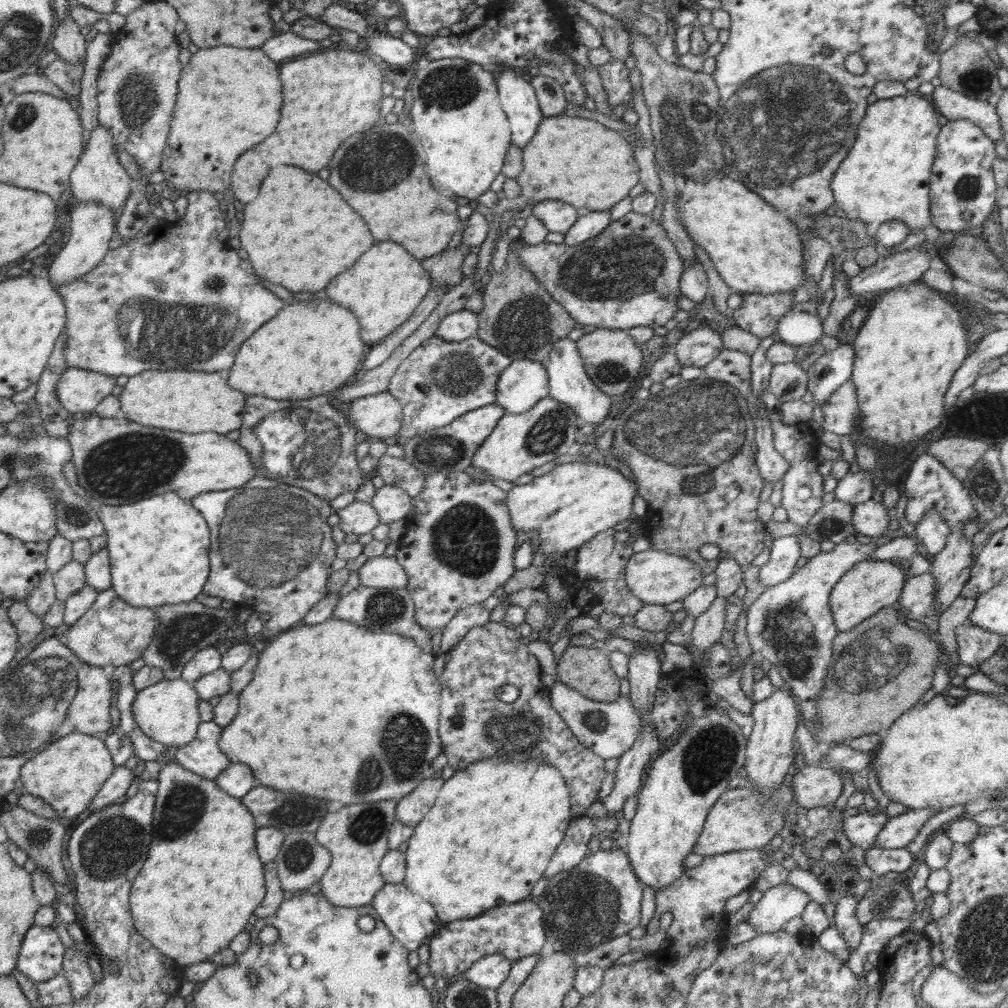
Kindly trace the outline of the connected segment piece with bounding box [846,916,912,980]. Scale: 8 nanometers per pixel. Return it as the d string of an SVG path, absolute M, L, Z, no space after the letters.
M874 916L870 922L864 925L860 943L846 961L850 969L854 971L856 979L859 980L868 955L880 954L890 938L910 929L911 920Z

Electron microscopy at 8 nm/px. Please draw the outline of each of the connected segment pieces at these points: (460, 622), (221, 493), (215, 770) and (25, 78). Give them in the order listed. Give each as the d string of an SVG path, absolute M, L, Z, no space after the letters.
M476 603L454 616L442 631L441 653L448 653L468 632L475 627L489 624L491 611L484 603Z
M260 475L250 478L244 486L201 492L189 501L206 518L212 540L209 550L210 576L202 593L233 602L238 611L268 612L270 619L261 631L264 638L278 636L284 630L288 631L290 626L301 624L314 605L327 595L326 584L333 572L332 562L336 558L337 548L331 535L332 526L328 524L328 517L335 512L330 501L277 478Z
M200 722L196 738L178 747L175 761L206 779L215 779L230 766L230 759L219 748L222 727L216 722Z
M34 69L14 79L10 87L16 91L16 94L22 94L24 92L45 92L46 94L52 94L52 96L58 96L58 98L67 100L74 109L79 110L80 107L78 95L69 95L61 87L57 87L44 74L39 74L39 71Z

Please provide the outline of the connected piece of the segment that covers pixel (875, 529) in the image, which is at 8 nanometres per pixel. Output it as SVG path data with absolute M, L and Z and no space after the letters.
M870 498L866 502L854 505L852 525L855 532L872 538L881 537L890 526L890 509L884 501L877 502Z

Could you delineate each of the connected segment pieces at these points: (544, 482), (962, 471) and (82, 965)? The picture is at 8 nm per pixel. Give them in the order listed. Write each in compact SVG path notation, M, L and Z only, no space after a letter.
M592 461L570 462L556 464L552 470L542 476L534 477L527 484L513 485L506 494L506 505L508 505L512 527L517 531L538 530L538 540L540 540L538 550L552 558L563 557L572 548L577 549L585 542L589 542L598 532L608 530L632 517L634 498L638 495L638 483L632 478L627 478L614 467Z
M952 436L936 440L926 450L942 462L954 477L963 481L969 475L974 464L984 456L988 445L977 438L972 440Z
M70 946L65 950L63 958L63 970L60 972L70 984L72 990L72 1000L84 998L95 984L92 971L88 967L88 956L84 956L76 947Z

